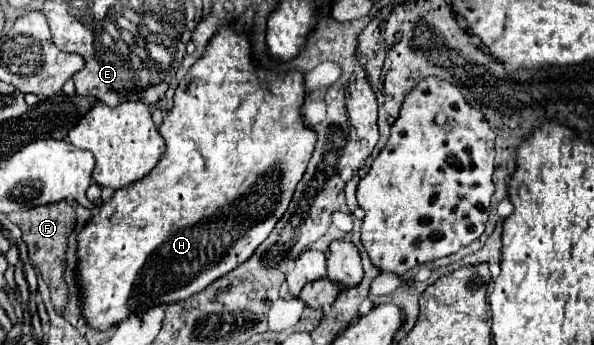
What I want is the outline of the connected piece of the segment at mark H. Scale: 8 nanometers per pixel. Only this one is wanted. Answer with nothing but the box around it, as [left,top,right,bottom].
[78,19,316,329]

